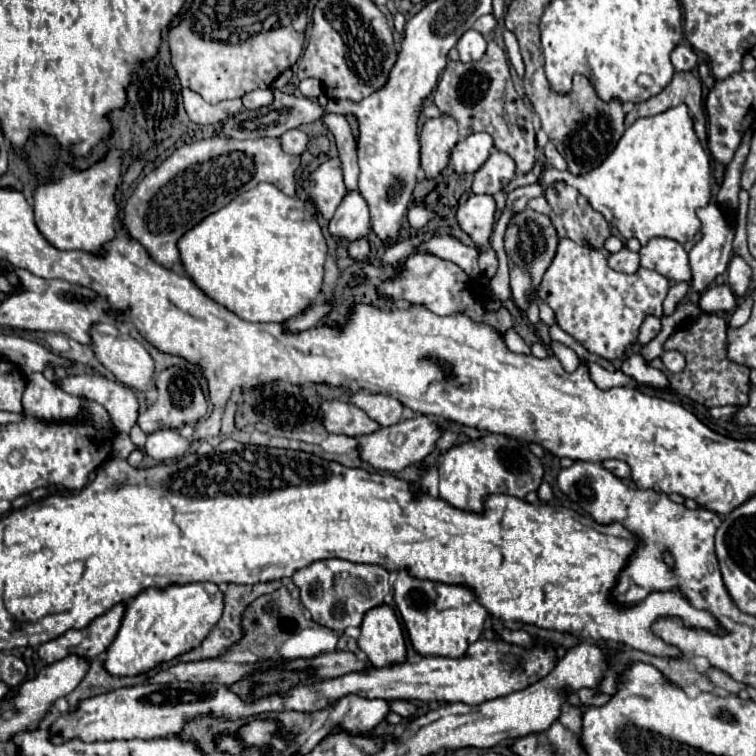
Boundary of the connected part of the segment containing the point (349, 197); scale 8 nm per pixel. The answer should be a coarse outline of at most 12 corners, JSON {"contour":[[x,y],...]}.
{"contour":[[359,191],[345,195],[329,233],[357,241],[369,233],[369,207]]}

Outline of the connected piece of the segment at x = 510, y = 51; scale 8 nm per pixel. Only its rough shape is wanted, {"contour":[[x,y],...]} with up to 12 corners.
{"contour":[[503,31],[505,49],[511,65],[523,77],[525,67],[517,39],[511,31]]}

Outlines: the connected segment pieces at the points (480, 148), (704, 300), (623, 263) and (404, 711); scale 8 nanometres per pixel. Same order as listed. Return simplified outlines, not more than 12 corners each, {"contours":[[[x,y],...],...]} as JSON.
{"contours":[[[487,133],[461,139],[449,155],[455,175],[473,175],[491,155]],[[727,285],[709,287],[697,305],[705,313],[731,311],[737,305]],[[623,247],[607,255],[611,269],[635,273],[639,269],[639,253]],[[391,701],[391,711],[413,717],[417,707],[411,701]]]}

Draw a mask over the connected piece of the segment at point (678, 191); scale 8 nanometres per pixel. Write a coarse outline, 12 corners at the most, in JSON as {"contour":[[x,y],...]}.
{"contour":[[687,107],[637,119],[593,171],[509,193],[491,289],[511,297],[507,223],[565,181],[623,235],[691,241],[711,161]]}

